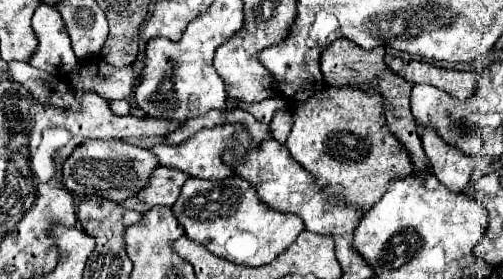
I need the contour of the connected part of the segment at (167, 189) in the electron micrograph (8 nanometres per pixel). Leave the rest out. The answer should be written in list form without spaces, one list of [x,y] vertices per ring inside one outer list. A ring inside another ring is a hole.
[[[159,166],[145,190],[141,194],[129,198],[123,208],[139,208],[141,212],[147,212],[155,204],[167,204],[173,206],[173,202],[179,198],[181,186],[191,178],[191,174],[185,174],[181,170],[173,170],[169,166]]]

